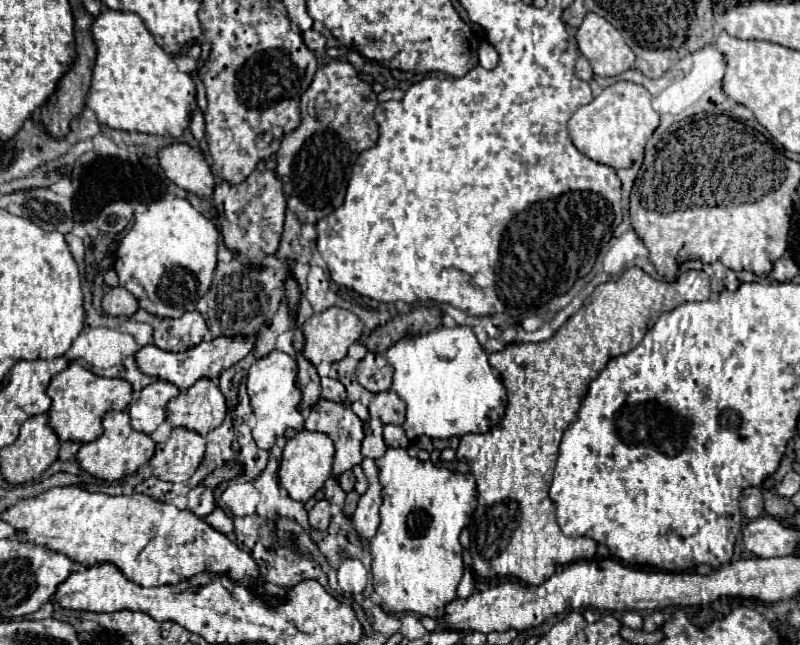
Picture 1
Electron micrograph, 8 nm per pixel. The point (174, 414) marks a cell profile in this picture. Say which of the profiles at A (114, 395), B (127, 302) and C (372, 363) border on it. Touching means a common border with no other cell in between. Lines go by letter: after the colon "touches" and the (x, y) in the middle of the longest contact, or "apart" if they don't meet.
A: apart
B: apart
C: apart

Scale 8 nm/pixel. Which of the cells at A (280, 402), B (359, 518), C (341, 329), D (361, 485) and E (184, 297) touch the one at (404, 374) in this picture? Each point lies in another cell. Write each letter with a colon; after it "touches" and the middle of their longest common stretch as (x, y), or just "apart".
A: apart
B: apart
C: apart
D: apart
E: apart

